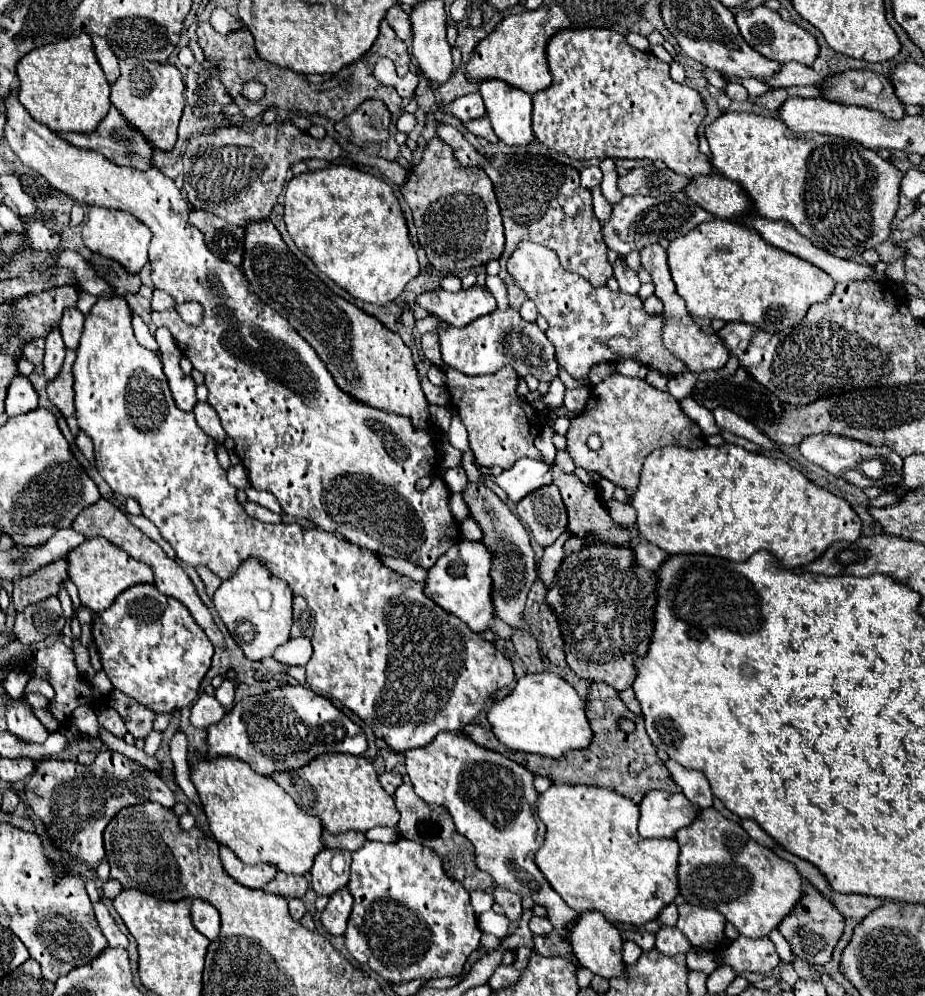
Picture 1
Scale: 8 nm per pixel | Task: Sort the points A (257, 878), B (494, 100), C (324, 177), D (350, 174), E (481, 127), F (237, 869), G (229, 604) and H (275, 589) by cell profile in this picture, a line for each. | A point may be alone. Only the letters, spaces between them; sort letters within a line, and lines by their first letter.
A F
B
C D
E
G H

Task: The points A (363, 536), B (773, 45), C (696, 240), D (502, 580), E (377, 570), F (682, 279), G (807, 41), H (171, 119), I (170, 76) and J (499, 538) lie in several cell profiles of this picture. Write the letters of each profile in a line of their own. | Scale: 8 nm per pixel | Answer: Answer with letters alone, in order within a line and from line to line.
A
B G
C F
D J
E
H I

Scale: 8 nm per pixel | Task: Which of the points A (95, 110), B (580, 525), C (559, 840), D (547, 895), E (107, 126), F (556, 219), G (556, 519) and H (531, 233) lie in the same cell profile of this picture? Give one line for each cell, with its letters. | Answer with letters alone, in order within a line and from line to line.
A
B
C
D
E
F H
G

